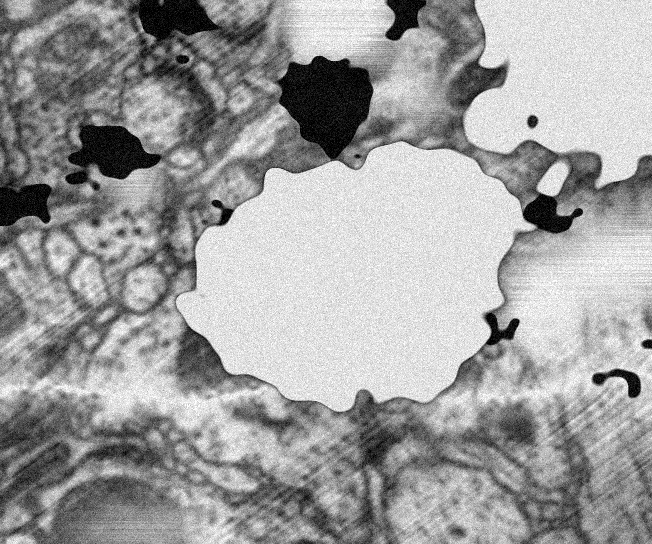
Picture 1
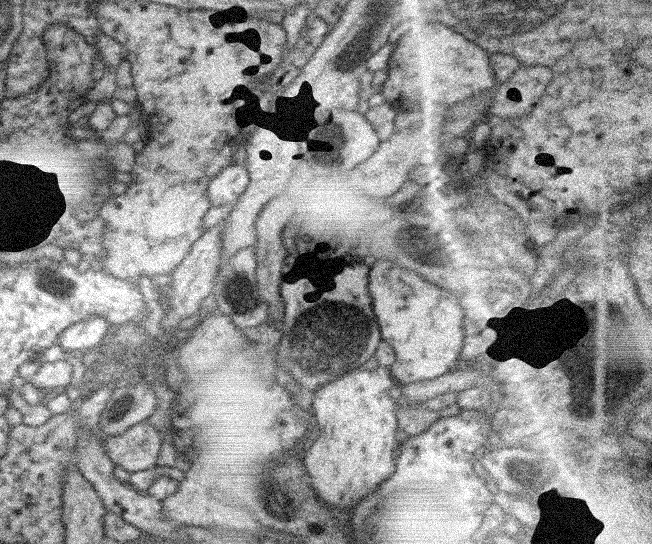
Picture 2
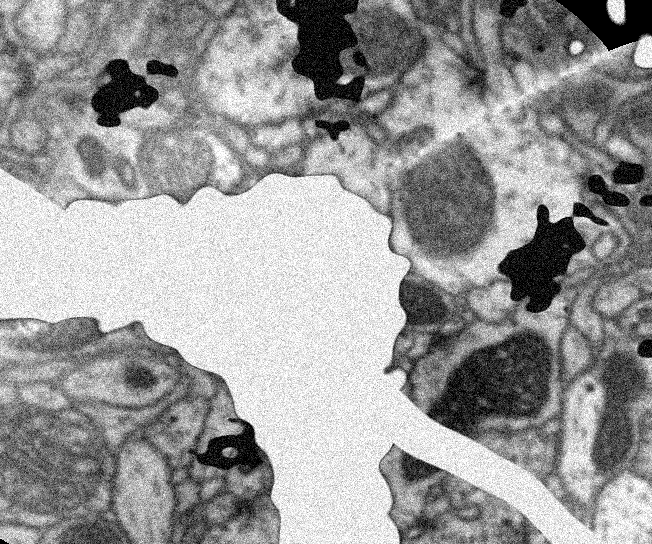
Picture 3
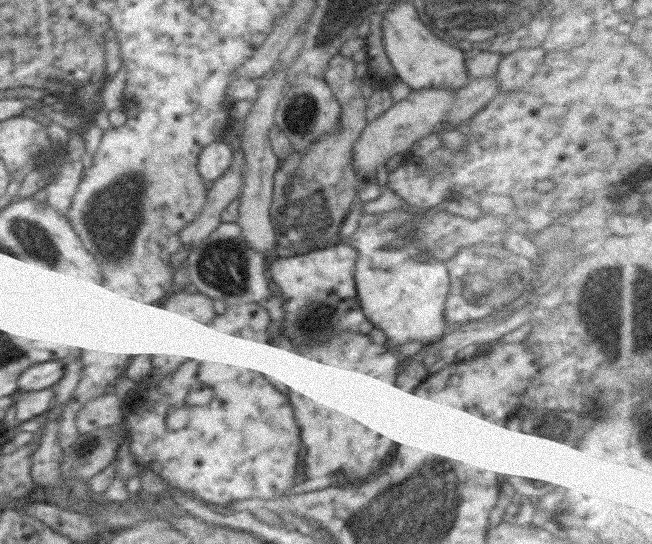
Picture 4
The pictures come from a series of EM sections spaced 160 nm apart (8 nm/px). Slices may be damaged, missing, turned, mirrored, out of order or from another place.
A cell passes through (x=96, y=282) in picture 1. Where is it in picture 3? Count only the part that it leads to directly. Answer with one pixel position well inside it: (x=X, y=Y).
(x=614, y=295)

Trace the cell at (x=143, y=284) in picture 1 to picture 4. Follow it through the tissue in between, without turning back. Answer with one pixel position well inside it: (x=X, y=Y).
(x=186, y=310)

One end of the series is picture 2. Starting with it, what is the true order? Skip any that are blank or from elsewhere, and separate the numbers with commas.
2, 4, 3, 1

